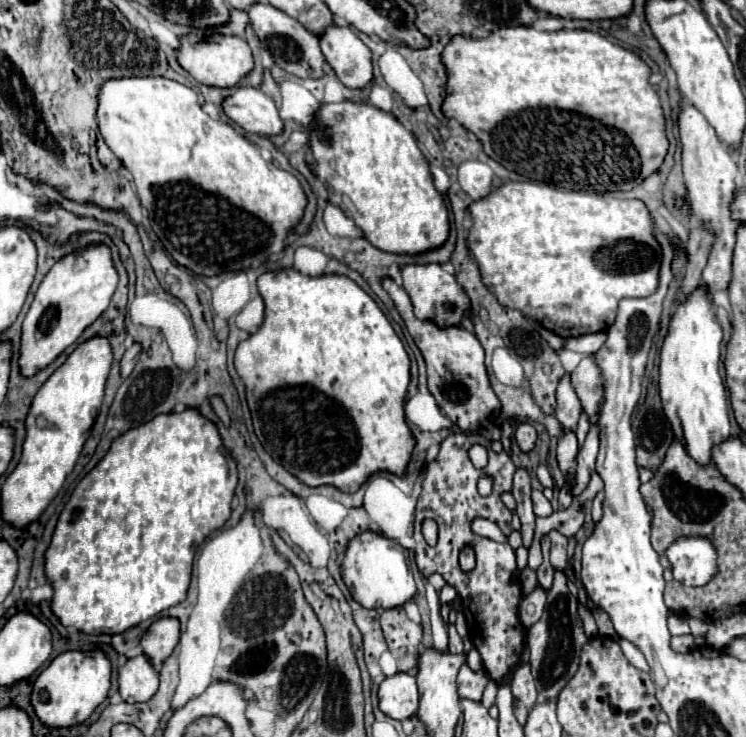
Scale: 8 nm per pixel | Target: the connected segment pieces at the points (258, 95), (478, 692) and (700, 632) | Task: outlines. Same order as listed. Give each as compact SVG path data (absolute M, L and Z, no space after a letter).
M239 87L235 95L223 101L225 113L249 133L257 135L279 135L283 131L283 121L271 97L261 89Z
M463 665L457 677L457 693L461 699L471 699L471 701L481 701L483 689L489 683L489 675L485 669L481 671L471 671L469 665Z
M689 618L688 624L691 630L691 634L694 637L700 636L705 638L708 631L708 624L705 621L701 621L701 619L697 618Z

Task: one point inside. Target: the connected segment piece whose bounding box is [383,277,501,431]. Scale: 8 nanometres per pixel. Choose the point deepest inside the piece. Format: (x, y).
(456, 375)

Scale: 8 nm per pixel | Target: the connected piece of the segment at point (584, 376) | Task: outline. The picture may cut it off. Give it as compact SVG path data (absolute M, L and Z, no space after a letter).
M583 357L581 363L571 371L571 385L581 401L583 413L589 417L589 425L595 425L599 403L603 399L603 387L601 373L593 357Z

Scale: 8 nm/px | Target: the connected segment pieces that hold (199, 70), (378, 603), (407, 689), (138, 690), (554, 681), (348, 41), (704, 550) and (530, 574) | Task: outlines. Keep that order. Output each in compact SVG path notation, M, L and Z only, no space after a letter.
M187 35L181 39L181 47L177 51L179 65L191 73L197 83L209 87L235 87L247 73L253 71L253 53L243 37L225 37L213 35L211 39L197 39L195 35Z
M361 533L349 541L341 563L343 581L349 587L353 599L365 609L393 609L411 601L417 593L415 579L407 567L403 547L381 533Z
M395 673L385 677L379 685L379 709L391 719L403 721L415 715L419 705L419 693L415 677L409 673Z
M137 655L127 659L119 671L119 693L123 701L143 703L149 701L159 687L159 673L151 665L147 655Z
M555 573L553 587L547 591L547 605L543 617L529 629L527 645L531 649L531 675L535 679L535 689L539 699L555 701L571 677L577 673L579 655L583 645L587 643L587 635L583 631L583 623L577 613L577 601L569 597L567 577L563 573Z
M331 25L319 43L327 63L343 85L363 89L373 81L373 53L351 29Z
M679 537L665 555L673 565L675 579L683 585L705 585L713 579L713 573L717 573L717 555L707 537Z
M527 567L527 569L521 573L519 583L521 583L521 593L531 593L531 591L537 587L537 575L535 575L535 571L531 571L531 569Z

